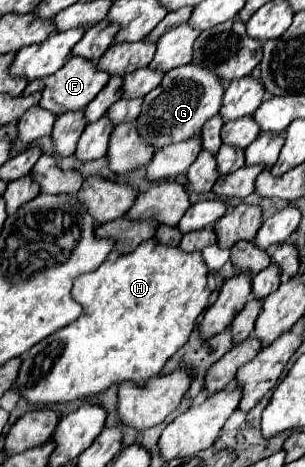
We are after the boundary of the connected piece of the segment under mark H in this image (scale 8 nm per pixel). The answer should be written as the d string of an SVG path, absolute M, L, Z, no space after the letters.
M154 239L144 241L136 251L120 255L114 261L104 261L96 271L78 277L72 287L72 297L84 307L82 315L70 323L70 327L56 331L50 339L42 339L38 347L26 351L16 379L18 395L32 405L50 405L102 393L120 381L132 381L136 387L142 387L150 377L158 375L164 363L188 341L196 317L208 307L210 293L206 289L206 277L208 269L202 253L186 253L180 247L166 247Z

